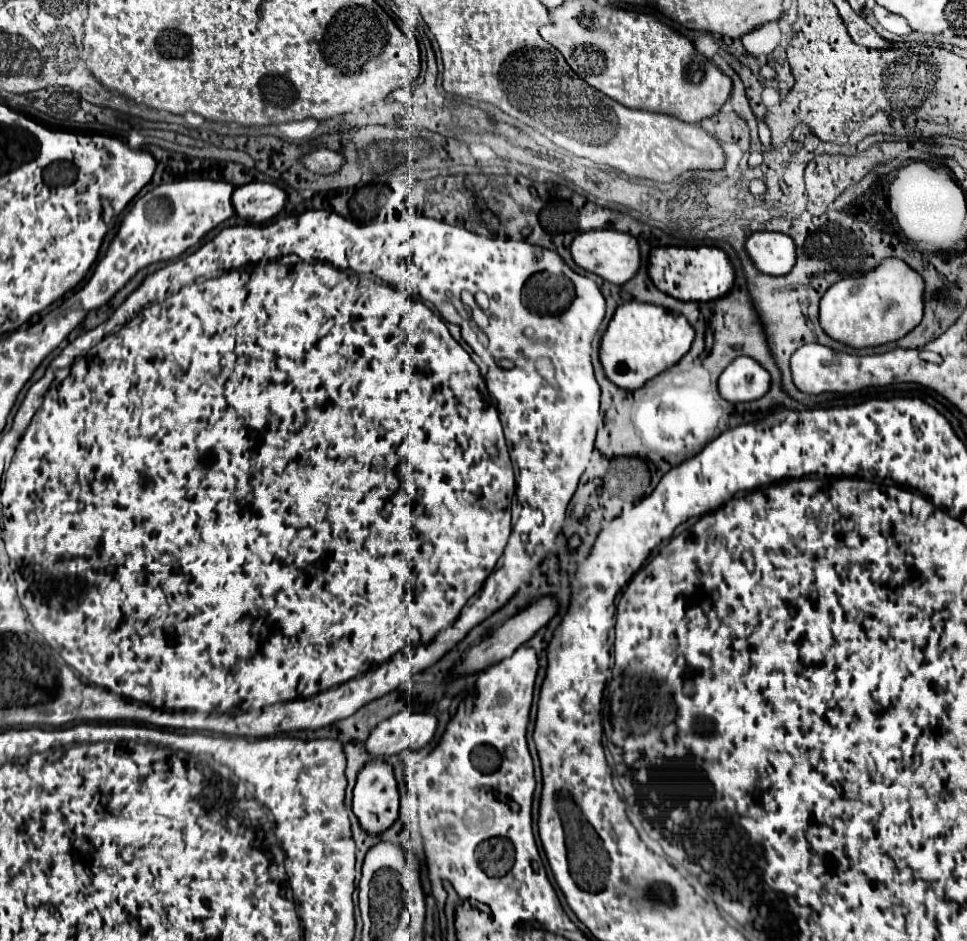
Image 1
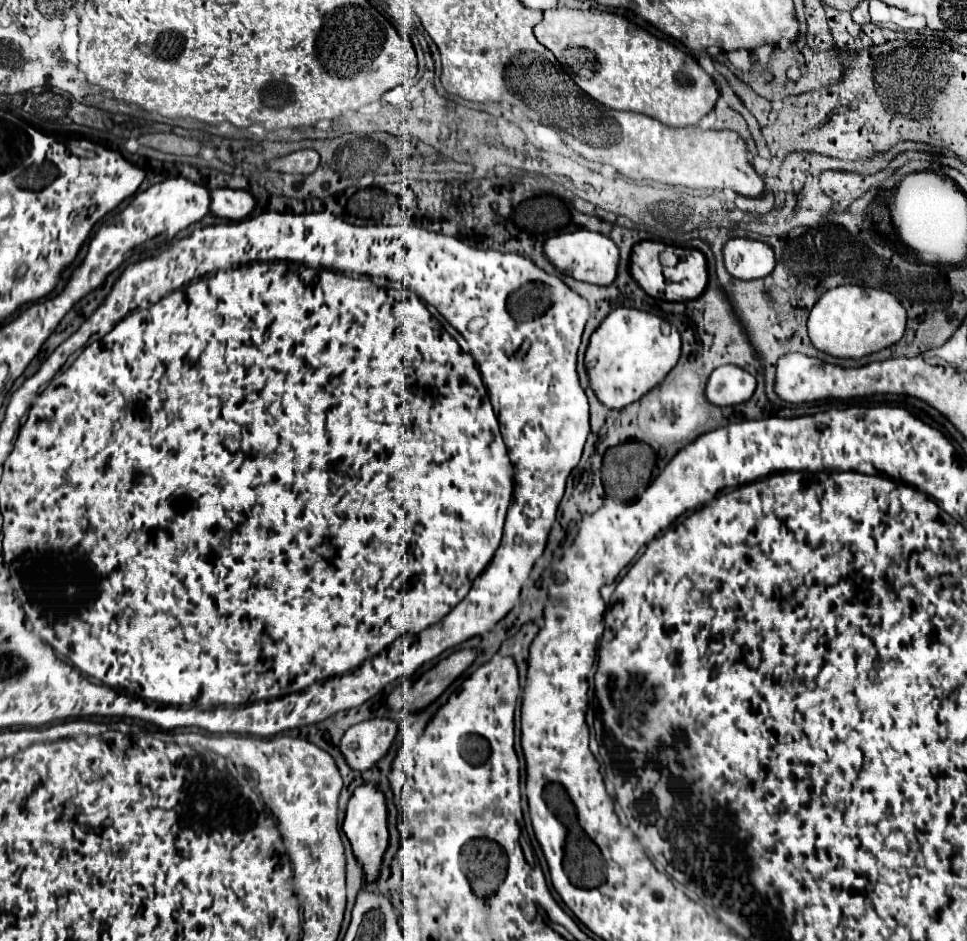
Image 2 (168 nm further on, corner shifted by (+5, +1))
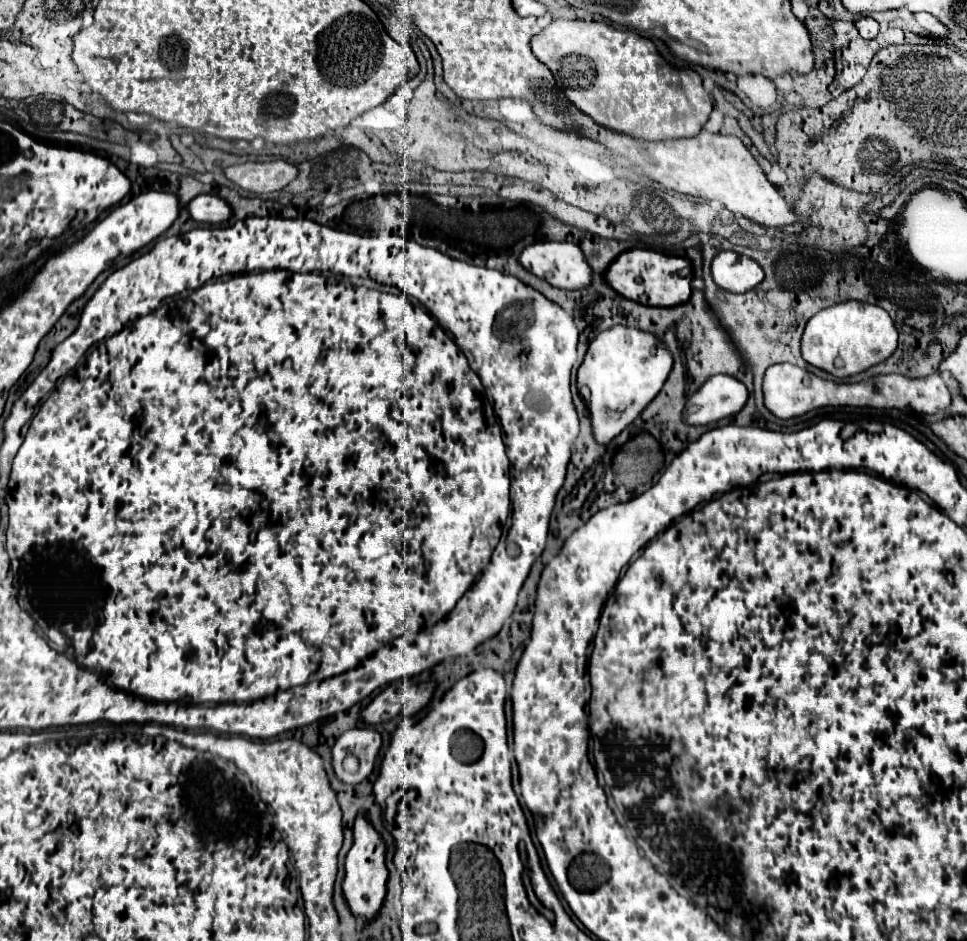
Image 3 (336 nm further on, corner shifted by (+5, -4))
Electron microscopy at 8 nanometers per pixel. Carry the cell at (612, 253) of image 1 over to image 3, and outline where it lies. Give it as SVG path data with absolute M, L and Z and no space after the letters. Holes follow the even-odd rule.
M546 240L546 242L536 242L524 248L524 252L520 254L520 264L530 270L532 274L544 278L548 284L556 286L556 288L564 288L564 290L582 290L590 286L590 280L594 276L594 270L590 268L582 248L576 242L554 242L554 240Z

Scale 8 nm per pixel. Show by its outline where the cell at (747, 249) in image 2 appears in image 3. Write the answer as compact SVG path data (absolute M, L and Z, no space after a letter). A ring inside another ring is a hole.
M722 250L712 262L712 278L720 288L742 294L764 280L764 270L756 260L744 254Z

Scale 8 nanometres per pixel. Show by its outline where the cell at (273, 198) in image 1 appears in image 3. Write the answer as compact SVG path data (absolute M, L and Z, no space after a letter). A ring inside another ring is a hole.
M214 194L196 196L188 204L188 210L196 222L206 222L206 224L222 224L232 216L230 204Z

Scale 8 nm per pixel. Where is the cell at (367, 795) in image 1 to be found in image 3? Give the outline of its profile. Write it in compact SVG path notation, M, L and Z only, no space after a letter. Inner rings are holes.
M360 812L354 820L354 844L346 856L346 878L344 878L344 896L350 906L350 910L364 920L370 920L376 916L376 912L382 906L384 894L386 894L386 878L388 870L384 866L386 856L386 844L382 836L376 832L376 828L370 824L364 812Z

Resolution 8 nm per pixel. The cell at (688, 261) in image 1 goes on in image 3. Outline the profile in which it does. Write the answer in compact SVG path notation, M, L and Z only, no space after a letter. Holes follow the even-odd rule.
M632 248L620 254L608 268L608 284L628 300L634 300L644 306L678 306L690 300L692 294L692 262L682 256L666 256L650 248Z

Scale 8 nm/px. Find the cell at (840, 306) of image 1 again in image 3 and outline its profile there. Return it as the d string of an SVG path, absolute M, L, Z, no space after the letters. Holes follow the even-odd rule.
M846 300L814 314L808 320L802 336L802 356L812 366L818 366L838 378L846 378L884 362L896 350L896 342L898 330L884 308L868 302Z

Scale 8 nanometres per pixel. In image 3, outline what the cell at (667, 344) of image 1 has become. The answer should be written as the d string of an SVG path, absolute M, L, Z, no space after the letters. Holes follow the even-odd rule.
M612 326L604 332L600 332L590 342L588 352L584 356L584 362L578 368L578 390L590 410L594 436L600 444L610 442L614 436L618 436L628 424L632 424L640 416L640 412L646 408L646 404L662 390L662 386L672 370L672 364L674 364L674 358L672 358L672 352L666 348L666 344L660 344L654 338L654 334L642 332L638 328Z

